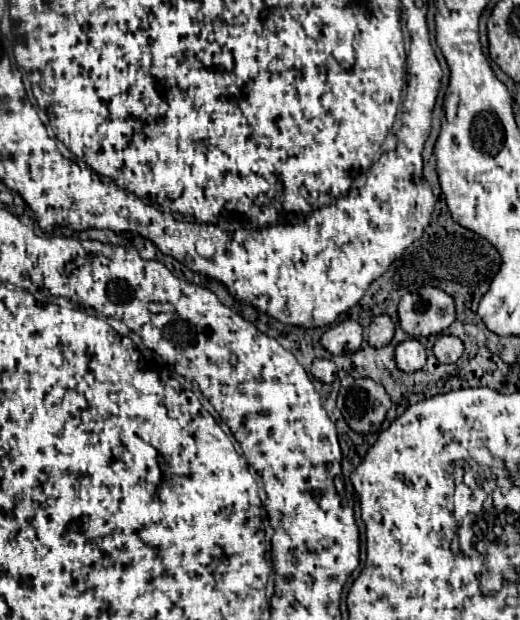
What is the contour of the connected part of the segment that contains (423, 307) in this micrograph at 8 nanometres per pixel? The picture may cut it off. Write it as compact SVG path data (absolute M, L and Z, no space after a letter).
M420 288L414 294L404 294L398 304L402 330L412 336L434 336L444 332L454 322L454 300L440 288Z

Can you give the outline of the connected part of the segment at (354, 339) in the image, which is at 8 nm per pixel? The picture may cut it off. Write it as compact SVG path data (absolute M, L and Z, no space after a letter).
M344 320L336 326L330 326L322 338L320 344L330 352L330 354L346 354L346 352L356 352L364 340L364 330L358 322L354 320Z

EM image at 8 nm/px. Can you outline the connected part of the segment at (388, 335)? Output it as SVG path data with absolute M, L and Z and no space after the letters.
M386 314L376 316L368 328L368 344L374 348L382 348L382 346L390 344L392 336L394 336L394 324L392 324L390 316L386 316Z

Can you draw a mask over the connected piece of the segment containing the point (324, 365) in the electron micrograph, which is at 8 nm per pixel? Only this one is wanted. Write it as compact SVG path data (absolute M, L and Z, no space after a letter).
M324 358L314 360L310 372L316 380L320 380L324 384L332 384L336 380L336 364L332 360L324 360Z

